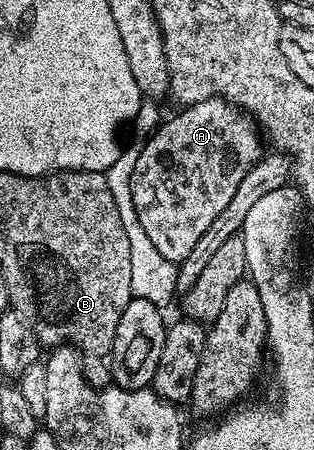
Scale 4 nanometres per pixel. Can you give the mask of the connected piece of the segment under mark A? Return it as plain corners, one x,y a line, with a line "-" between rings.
206,97
178,112
182,113
167,121
165,118
143,140
147,141
141,142
138,157
130,166
130,198
136,207
140,227
144,227
144,235
152,239
156,251
160,251
164,259
175,263
181,263
188,251
196,247
200,235
204,235
204,231
208,231
208,226
212,224
212,219
224,211
224,206
232,199
236,187
240,187
244,175
248,175
248,171
252,171
264,156
255,118
227,98

